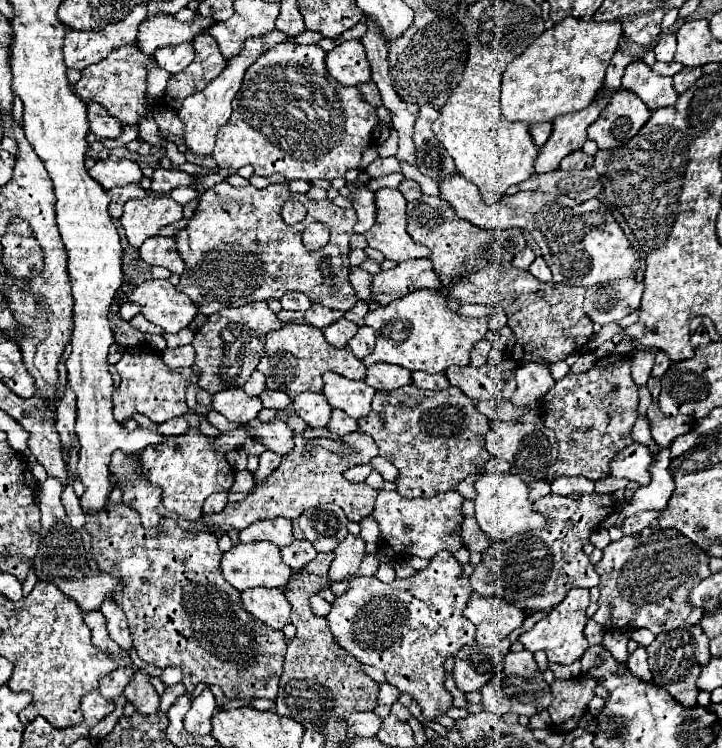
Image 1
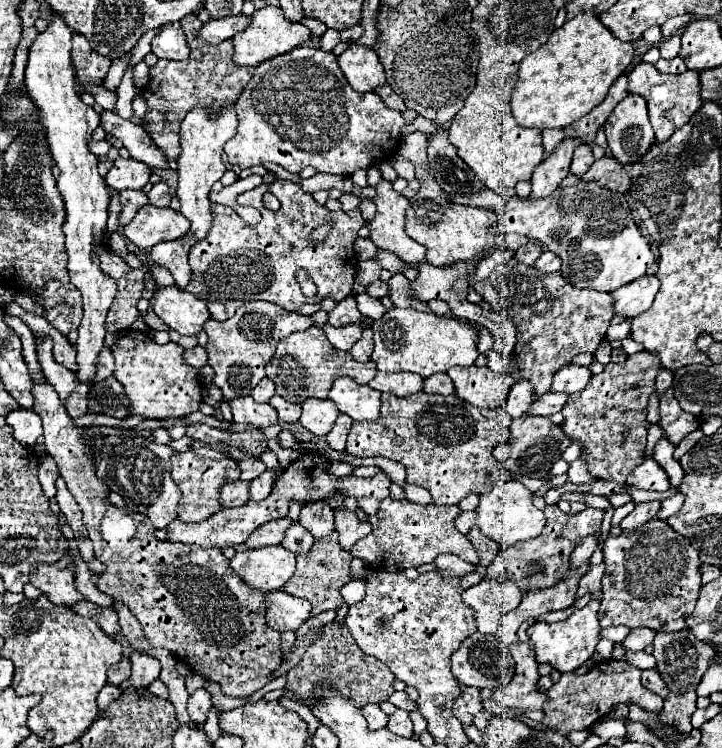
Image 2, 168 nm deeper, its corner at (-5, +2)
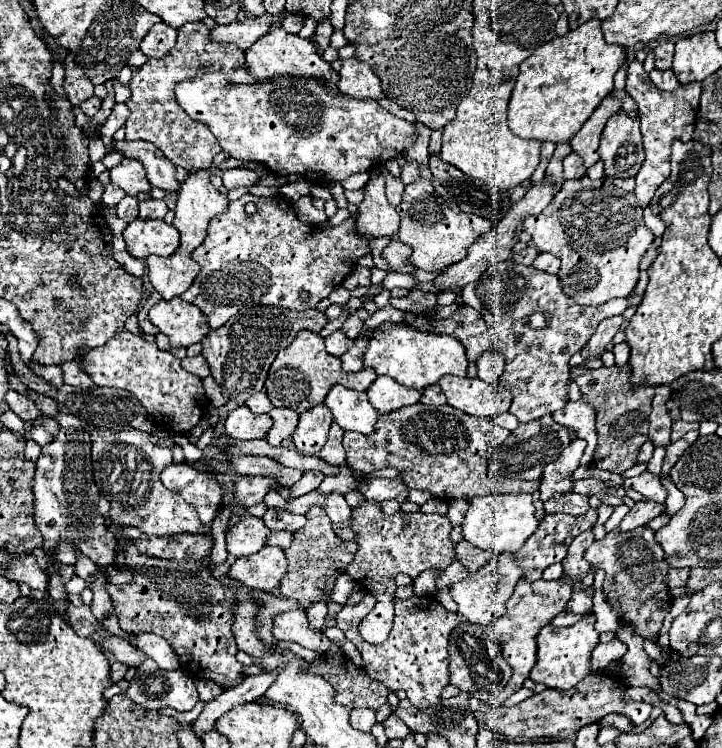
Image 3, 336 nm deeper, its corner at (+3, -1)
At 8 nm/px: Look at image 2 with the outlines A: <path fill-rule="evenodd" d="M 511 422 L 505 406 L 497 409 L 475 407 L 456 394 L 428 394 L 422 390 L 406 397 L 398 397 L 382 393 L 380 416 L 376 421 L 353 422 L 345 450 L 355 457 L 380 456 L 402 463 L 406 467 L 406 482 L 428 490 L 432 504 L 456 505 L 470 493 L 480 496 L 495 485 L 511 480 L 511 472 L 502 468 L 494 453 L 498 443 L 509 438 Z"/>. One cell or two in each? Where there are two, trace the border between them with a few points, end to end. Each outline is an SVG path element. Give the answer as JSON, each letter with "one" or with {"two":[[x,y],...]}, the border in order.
{"A":"one"}

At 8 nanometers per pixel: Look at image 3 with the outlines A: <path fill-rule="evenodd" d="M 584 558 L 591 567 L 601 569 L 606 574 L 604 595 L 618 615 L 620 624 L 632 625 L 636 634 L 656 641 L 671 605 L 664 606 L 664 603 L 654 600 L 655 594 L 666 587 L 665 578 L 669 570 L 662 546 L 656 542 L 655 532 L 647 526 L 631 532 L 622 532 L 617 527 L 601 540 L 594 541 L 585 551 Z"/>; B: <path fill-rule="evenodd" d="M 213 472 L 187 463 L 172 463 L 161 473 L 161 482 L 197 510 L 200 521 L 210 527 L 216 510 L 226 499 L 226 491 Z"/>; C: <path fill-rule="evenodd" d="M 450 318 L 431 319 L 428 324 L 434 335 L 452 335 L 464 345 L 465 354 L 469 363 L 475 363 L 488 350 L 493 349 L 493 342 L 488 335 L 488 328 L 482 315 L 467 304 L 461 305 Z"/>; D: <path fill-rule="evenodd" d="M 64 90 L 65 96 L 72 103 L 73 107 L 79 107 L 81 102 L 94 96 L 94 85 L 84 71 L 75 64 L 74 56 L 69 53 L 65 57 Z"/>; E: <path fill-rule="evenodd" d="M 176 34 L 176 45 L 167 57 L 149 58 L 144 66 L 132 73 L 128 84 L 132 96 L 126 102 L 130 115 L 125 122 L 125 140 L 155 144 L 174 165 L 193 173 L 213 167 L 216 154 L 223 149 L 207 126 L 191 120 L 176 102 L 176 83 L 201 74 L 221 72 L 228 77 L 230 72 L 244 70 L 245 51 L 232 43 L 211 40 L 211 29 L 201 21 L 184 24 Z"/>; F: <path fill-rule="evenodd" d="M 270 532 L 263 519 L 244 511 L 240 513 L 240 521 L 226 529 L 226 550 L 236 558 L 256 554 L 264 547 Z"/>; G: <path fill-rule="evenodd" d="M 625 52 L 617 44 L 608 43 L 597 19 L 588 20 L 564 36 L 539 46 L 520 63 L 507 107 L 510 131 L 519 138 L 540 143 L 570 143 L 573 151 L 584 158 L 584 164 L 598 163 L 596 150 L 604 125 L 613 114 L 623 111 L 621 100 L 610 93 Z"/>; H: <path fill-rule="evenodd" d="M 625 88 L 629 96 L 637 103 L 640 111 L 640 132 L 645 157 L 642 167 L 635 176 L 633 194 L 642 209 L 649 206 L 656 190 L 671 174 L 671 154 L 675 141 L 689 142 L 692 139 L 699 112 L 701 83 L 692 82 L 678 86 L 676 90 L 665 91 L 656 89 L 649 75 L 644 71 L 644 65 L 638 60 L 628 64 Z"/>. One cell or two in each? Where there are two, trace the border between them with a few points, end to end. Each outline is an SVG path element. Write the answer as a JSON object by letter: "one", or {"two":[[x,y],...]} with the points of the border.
{"A":"one","B":"one","C":"one","D":"one","E":"one","F":"one","G":{"two":[[609,95],[593,110],[568,142]]},"H":"one"}

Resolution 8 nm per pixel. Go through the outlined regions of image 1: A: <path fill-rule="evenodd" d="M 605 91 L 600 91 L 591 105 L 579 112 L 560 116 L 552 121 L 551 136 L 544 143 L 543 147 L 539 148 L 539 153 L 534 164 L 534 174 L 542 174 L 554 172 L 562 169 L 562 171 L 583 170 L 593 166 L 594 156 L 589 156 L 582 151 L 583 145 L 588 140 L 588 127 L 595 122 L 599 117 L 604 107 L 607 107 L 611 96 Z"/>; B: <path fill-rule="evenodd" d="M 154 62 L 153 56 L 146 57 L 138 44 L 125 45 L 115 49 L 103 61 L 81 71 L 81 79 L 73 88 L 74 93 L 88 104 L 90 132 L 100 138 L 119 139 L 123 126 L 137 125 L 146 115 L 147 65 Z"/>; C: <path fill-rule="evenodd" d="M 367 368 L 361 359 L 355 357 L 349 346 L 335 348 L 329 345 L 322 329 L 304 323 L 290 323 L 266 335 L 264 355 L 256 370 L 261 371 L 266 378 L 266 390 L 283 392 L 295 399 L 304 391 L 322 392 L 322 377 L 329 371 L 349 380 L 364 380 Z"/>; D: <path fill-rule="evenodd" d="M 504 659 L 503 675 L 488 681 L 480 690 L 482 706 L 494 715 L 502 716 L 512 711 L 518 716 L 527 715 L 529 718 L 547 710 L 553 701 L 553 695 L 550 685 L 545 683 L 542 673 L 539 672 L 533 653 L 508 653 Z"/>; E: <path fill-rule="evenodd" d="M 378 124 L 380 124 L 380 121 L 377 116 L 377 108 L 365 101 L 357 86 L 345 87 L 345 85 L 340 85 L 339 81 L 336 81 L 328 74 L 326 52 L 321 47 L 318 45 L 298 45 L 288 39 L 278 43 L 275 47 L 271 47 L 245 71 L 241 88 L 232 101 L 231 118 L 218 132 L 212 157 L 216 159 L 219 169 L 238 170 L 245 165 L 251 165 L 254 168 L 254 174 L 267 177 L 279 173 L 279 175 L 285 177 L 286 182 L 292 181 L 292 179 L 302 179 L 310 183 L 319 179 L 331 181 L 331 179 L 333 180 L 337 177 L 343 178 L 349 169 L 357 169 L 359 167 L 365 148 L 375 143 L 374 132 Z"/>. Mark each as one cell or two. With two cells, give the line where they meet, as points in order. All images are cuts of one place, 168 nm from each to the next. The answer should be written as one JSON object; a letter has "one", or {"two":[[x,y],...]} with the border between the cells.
{"A":{"two":[[581,150],[577,149],[569,152],[562,159],[559,164],[560,167]]},"B":{"two":[[87,103],[89,101],[97,102],[123,125]]},"C":"one","D":"one","E":"one"}

